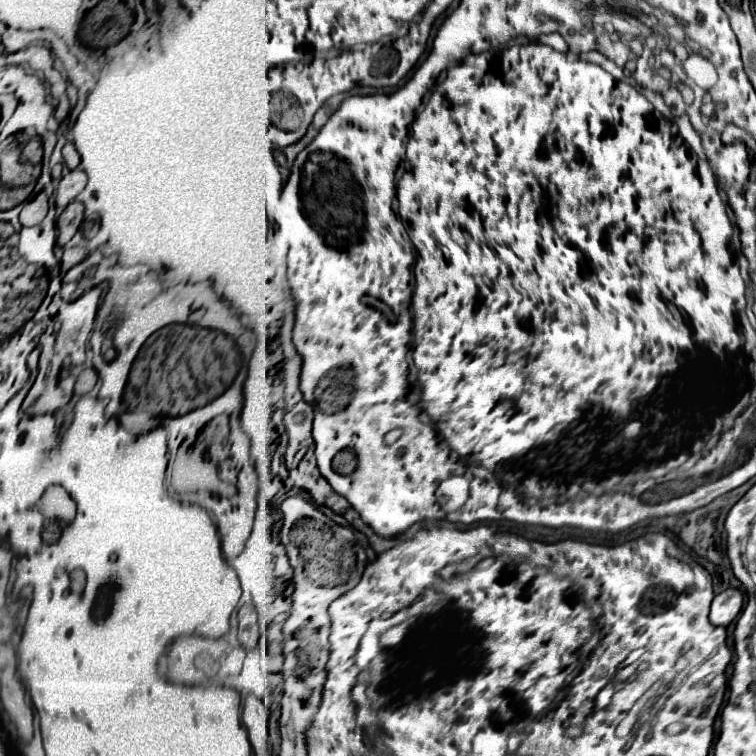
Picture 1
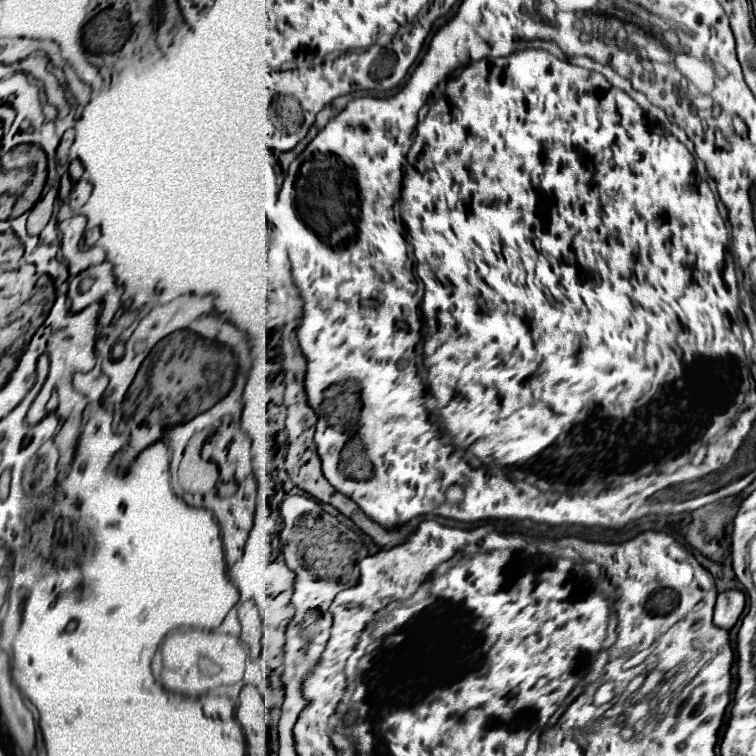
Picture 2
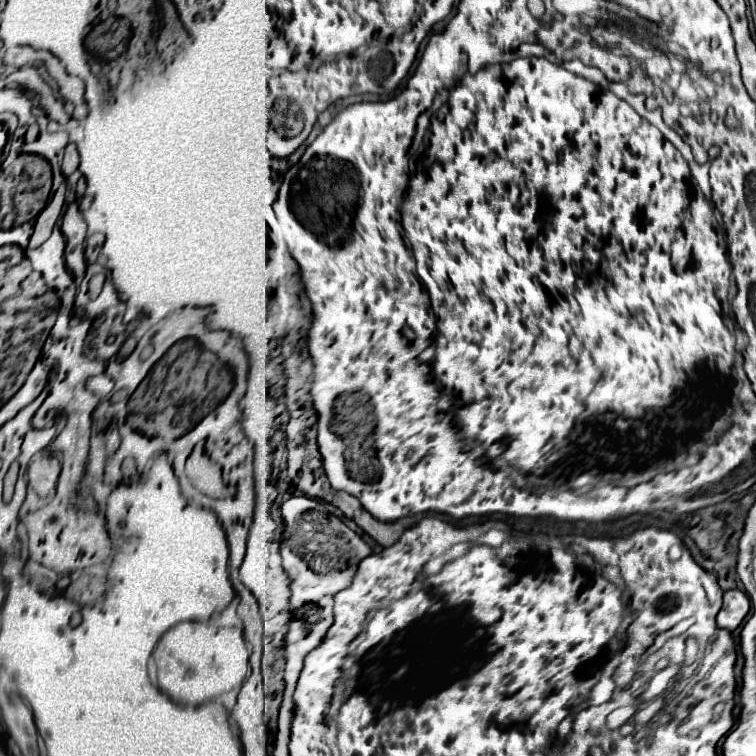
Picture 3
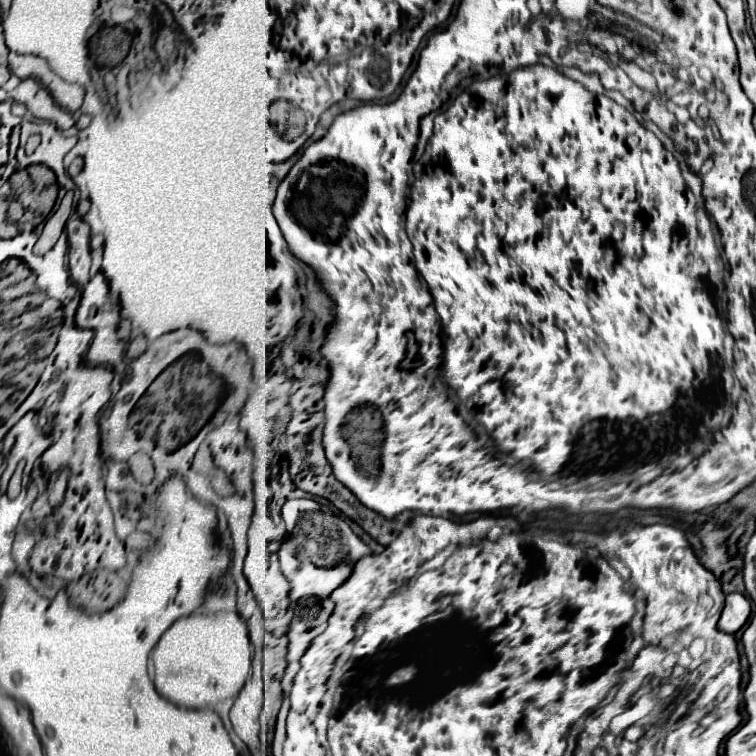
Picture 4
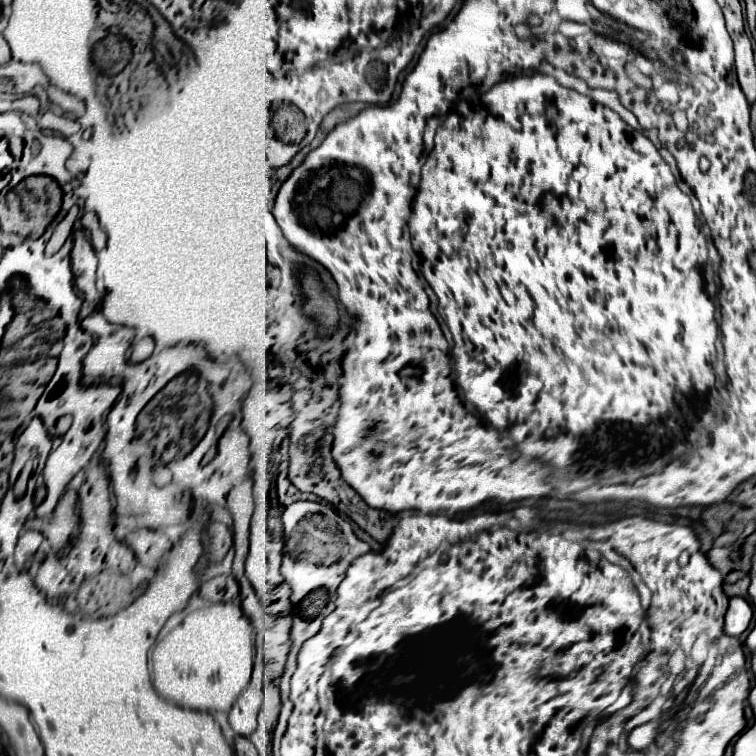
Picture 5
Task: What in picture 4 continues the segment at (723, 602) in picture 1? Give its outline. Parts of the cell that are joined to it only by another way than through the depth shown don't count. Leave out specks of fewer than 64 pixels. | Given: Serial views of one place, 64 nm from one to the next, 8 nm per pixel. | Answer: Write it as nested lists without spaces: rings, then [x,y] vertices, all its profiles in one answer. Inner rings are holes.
[[[728,594],[726,596],[726,606],[724,606],[724,612],[722,612],[722,618],[718,622],[718,628],[722,632],[728,632],[728,634],[736,634],[748,620],[752,608],[750,608],[750,602],[744,594]]]

